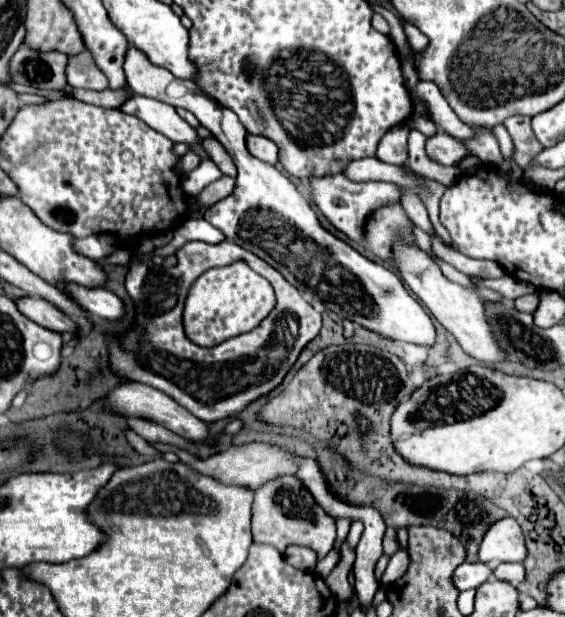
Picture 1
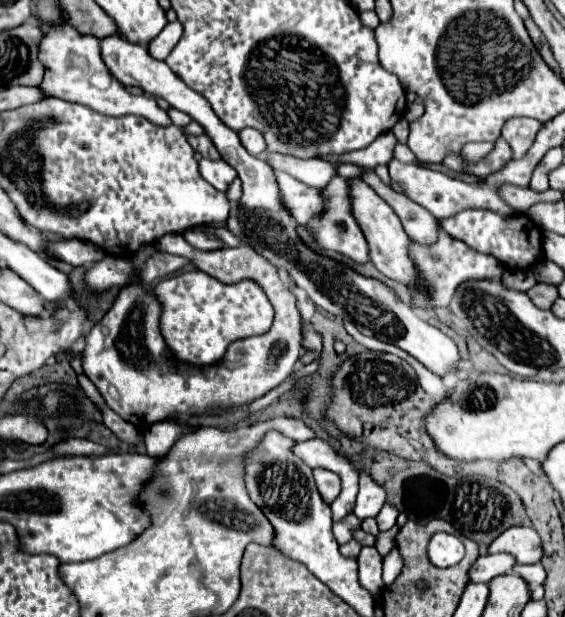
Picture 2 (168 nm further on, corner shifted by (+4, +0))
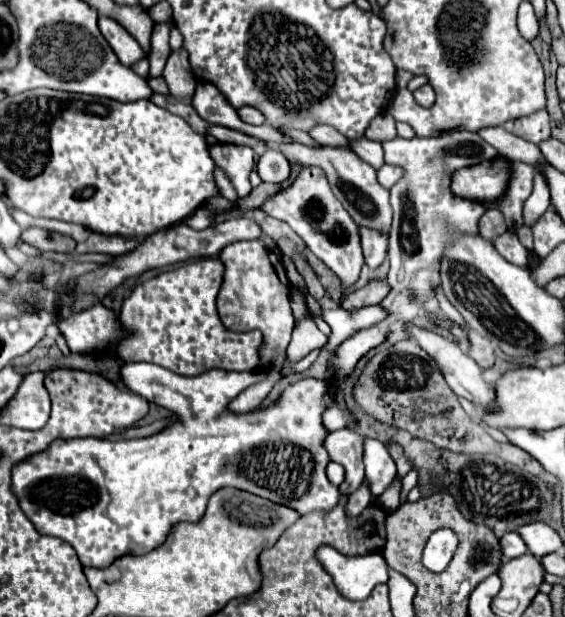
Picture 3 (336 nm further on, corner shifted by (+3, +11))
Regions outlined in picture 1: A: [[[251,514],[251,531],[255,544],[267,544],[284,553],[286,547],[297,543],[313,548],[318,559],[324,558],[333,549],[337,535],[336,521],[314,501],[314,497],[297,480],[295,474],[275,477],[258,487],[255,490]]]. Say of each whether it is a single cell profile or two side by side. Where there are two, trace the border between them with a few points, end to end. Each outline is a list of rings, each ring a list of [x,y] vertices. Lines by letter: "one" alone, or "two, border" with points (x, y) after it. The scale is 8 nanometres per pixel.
A: one

